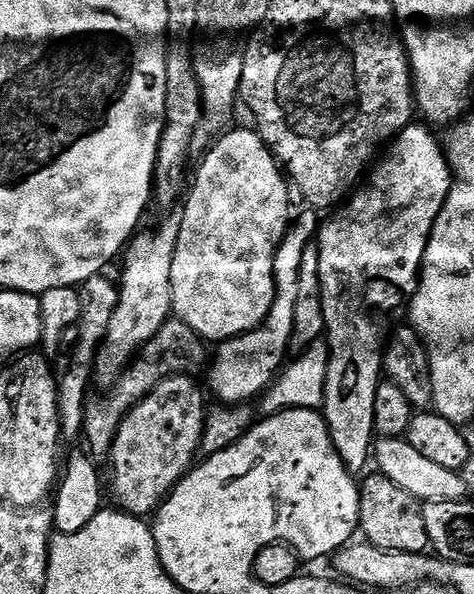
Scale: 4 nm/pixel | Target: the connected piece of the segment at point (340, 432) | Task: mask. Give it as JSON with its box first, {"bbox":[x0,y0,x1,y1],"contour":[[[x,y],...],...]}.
{"bbox":[317,122,453,474],"contour":[[[412,122],[399,131],[398,137],[390,141],[389,147],[382,153],[383,161],[381,156],[358,191],[346,201],[345,206],[331,214],[336,216],[322,221],[317,235],[319,292],[323,296],[329,354],[321,415],[341,462],[352,474],[362,473],[362,468],[373,460],[373,445],[377,439],[373,402],[377,399],[383,376],[383,349],[389,336],[387,315],[402,304],[404,307],[419,289],[419,269],[423,267],[427,240],[437,222],[437,214],[441,214],[449,198],[453,179],[451,165],[447,163],[444,145],[440,141],[438,144],[430,131],[434,132],[423,122]]]}

